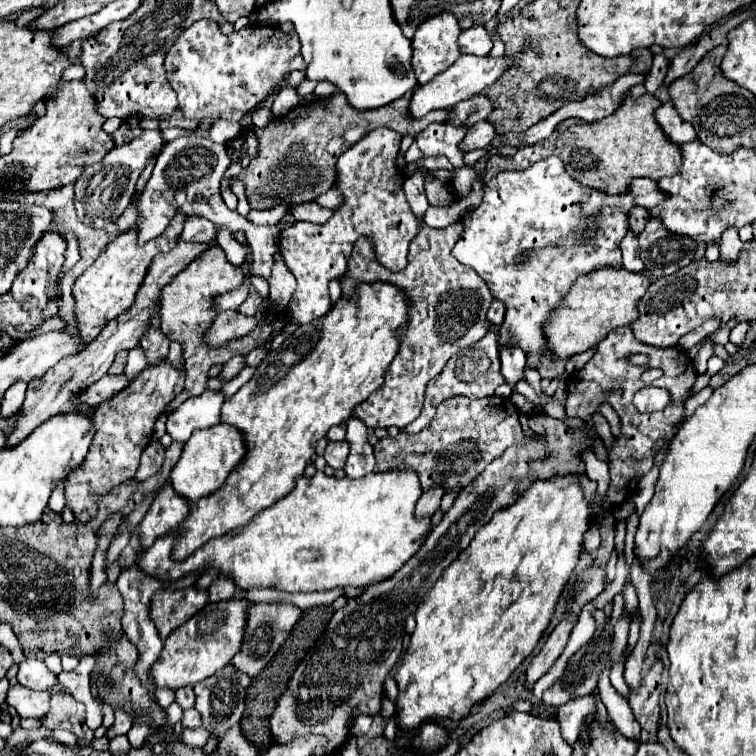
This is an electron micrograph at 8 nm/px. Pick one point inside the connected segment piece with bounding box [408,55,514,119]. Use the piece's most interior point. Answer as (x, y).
(470, 75)

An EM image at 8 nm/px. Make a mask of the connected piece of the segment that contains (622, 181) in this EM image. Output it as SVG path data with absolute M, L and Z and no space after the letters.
M646 93L642 97L628 97L618 111L594 123L566 119L548 139L534 145L522 145L514 157L494 155L488 161L486 173L492 177L504 169L526 169L548 155L556 155L566 163L566 171L572 179L610 195L626 193L626 187L634 177L672 177L680 169L680 149L664 137L662 127L654 119L654 109L658 109L658 105L660 99Z

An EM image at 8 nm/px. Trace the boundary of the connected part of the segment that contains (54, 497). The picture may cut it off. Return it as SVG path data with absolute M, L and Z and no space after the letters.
M62 481L62 483L52 491L50 501L48 501L48 507L50 507L52 511L60 513L60 511L64 509L64 505L66 505L66 499L64 499L64 481Z

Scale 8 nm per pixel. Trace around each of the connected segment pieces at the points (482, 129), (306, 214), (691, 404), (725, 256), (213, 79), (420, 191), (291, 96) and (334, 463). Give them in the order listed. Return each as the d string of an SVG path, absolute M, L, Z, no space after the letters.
M488 121L476 123L468 129L468 137L464 139L464 145L460 145L460 149L464 149L464 153L474 151L474 149L486 149L494 135L496 135L496 131Z
M314 201L298 205L298 207L292 207L290 213L294 215L296 221L312 221L312 223L326 223L334 215L334 211L324 209L318 203L314 203Z
M708 385L708 387L704 387L702 391L698 391L698 393L696 393L688 403L686 403L686 405L688 405L688 407L686 407L686 415L690 417L690 415L694 413L694 409L696 409L696 407L700 407L702 403L706 403L706 401L710 399L710 395L712 395L712 387L710 387L710 385Z
M726 229L726 233L722 235L722 241L720 241L720 261L722 263L736 263L740 249L742 249L742 241L738 237L738 231Z
M200 19L174 41L166 55L166 77L178 101L184 101L184 117L198 121L212 115L240 121L272 85L294 69L304 71L296 33L288 35L268 25L250 25L232 35L222 35L216 21Z
M418 167L418 173L414 173L412 177L408 177L404 181L404 193L412 213L416 213L416 217L424 217L426 209L428 209L428 201L426 201L426 193L424 193L424 177L422 171L426 171L424 167Z
M286 87L282 89L275 98L271 111L275 117L282 117L298 105L298 94L296 88Z
M330 441L328 443L328 447L324 451L324 459L326 459L328 467L342 469L344 463L346 463L346 457L348 457L348 445L346 445L346 441L342 441L342 443Z

